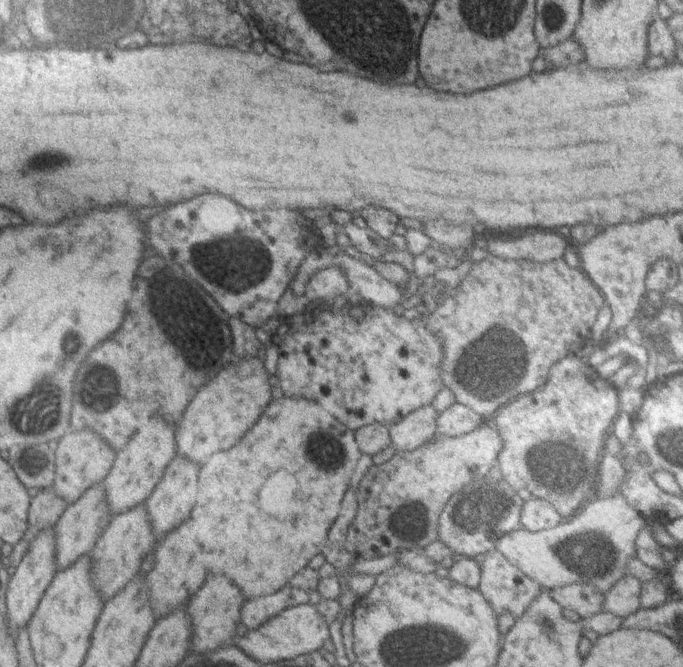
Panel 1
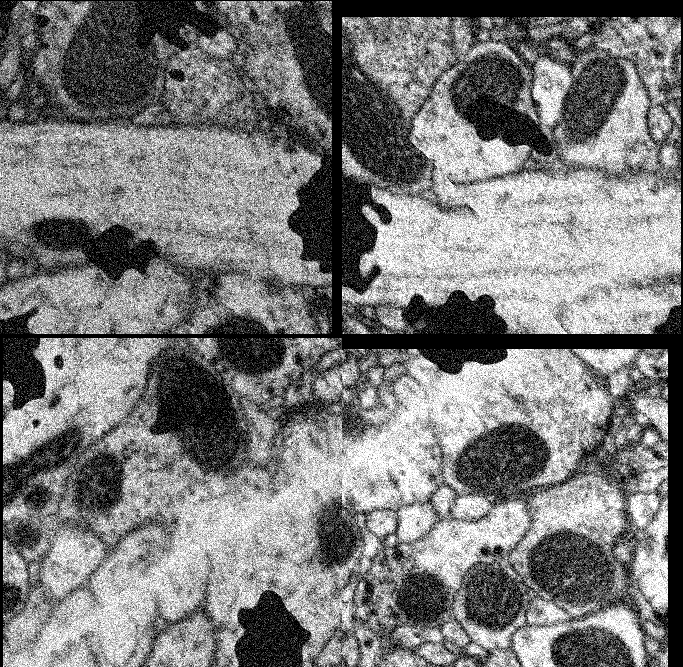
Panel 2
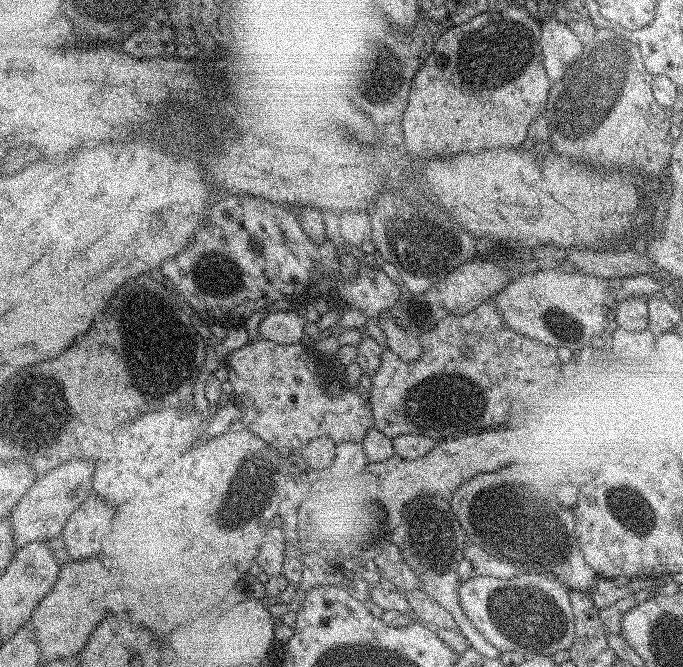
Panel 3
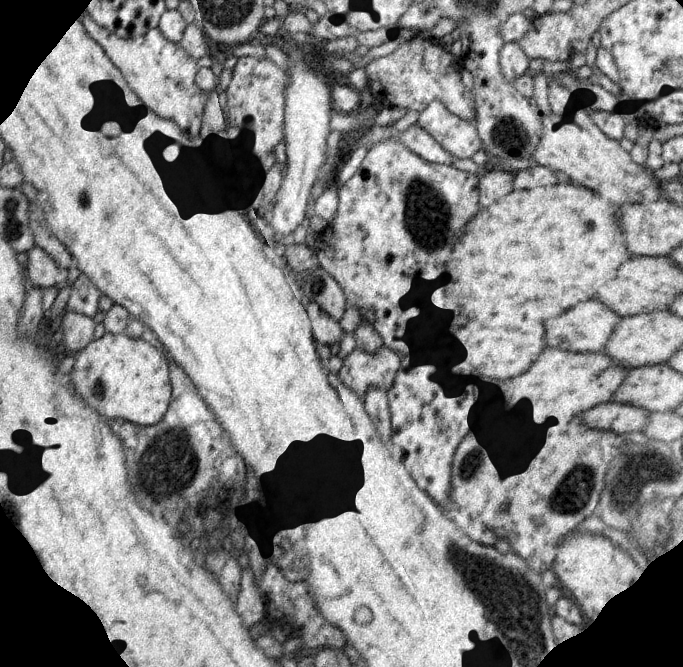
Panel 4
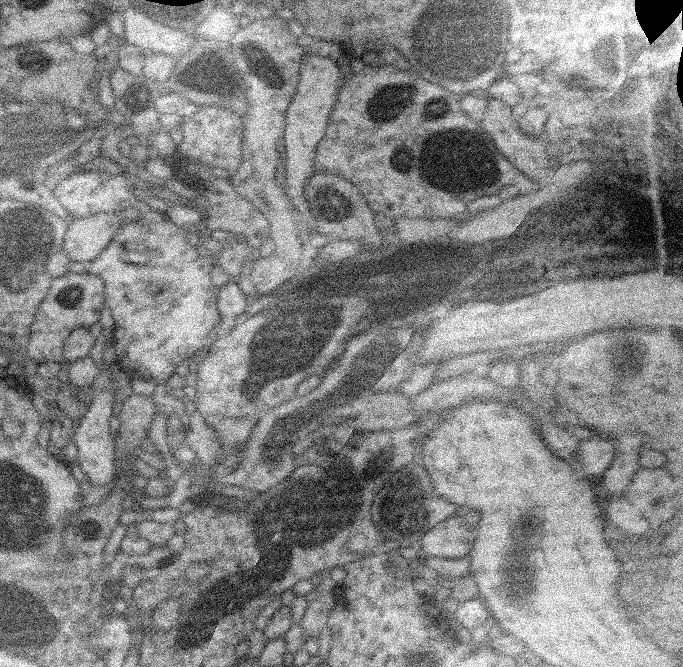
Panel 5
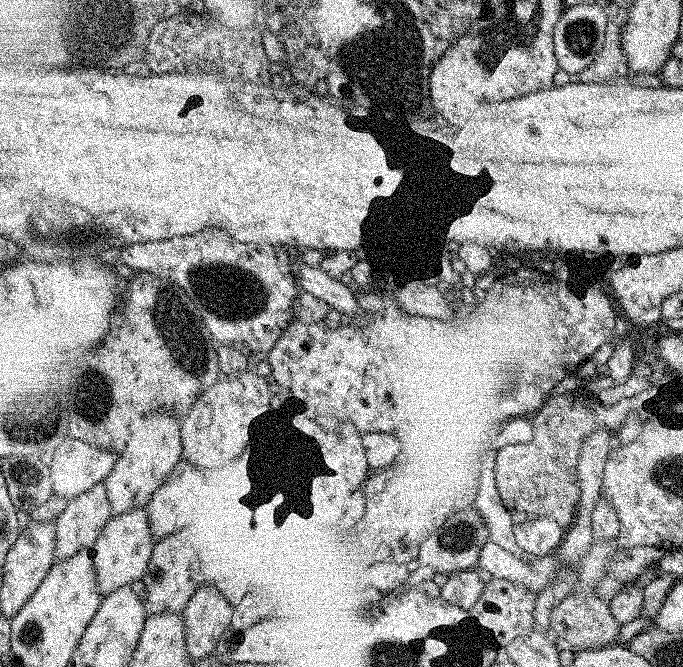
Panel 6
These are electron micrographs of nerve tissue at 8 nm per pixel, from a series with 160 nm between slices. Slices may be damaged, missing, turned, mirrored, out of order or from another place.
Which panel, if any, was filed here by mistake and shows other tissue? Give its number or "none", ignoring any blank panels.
5

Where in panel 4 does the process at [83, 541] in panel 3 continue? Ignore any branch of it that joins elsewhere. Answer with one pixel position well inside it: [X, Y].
[587, 325]

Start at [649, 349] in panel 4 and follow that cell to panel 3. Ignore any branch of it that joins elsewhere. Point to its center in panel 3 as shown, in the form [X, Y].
[34, 572]

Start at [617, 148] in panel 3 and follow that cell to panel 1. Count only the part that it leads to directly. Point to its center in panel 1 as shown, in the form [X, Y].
[618, 0]

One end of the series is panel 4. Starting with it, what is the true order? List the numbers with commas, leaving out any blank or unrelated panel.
4, 6, 1, 2, 3

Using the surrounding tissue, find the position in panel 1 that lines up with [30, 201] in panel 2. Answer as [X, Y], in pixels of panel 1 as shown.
[22, 134]

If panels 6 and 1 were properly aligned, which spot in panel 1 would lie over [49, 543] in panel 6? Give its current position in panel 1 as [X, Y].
[64, 521]

